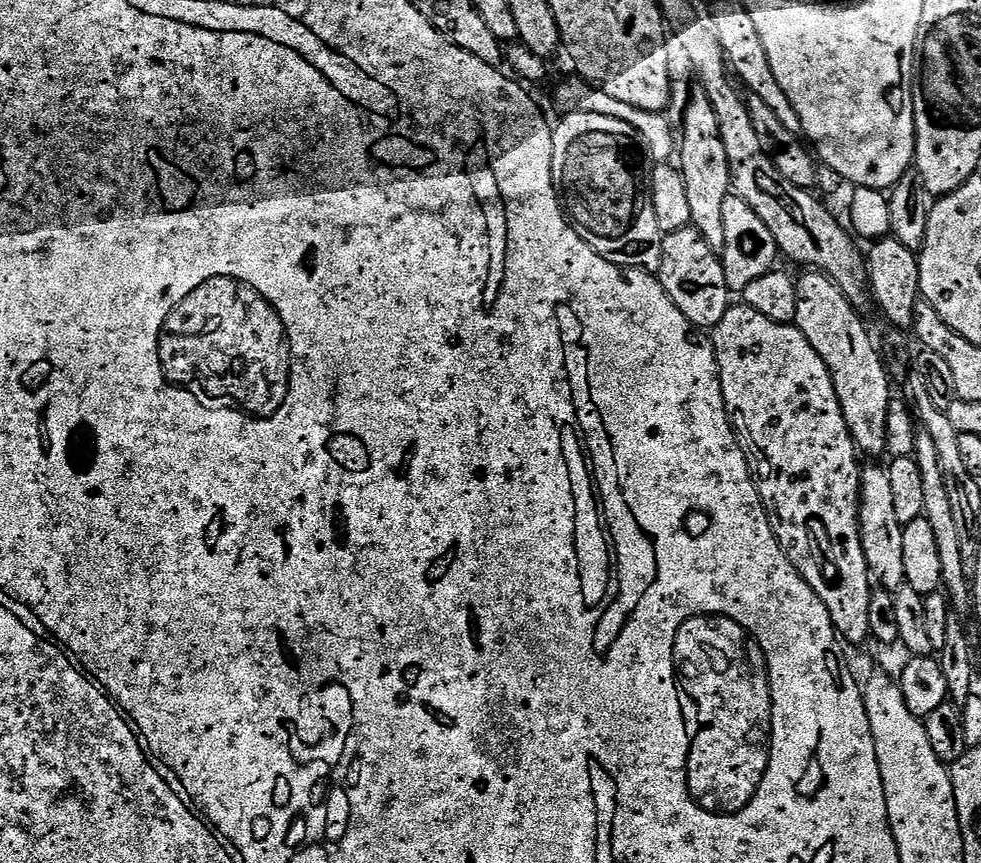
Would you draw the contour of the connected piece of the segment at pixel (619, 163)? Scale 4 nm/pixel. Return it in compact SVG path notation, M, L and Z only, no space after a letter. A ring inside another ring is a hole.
M572 114L569 120L555 125L552 133L554 146L553 173L562 193L566 212L575 227L586 234L596 253L619 268L640 268L644 272L659 273L666 233L658 224L658 215L652 197L652 170L654 163L633 126L602 114Z

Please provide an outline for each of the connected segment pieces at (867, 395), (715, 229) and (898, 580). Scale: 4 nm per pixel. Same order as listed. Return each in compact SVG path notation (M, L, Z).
M808 270L804 274L798 280L800 302L794 323L832 372L832 381L857 449L876 456L889 447L888 407L894 402L889 369L884 369L884 360L867 326L860 321L861 313L853 307L840 285L823 272Z
M696 88L687 99L684 109L684 130L680 132L678 158L680 169L687 183L693 227L706 238L709 246L717 252L725 246L725 226L722 224L722 209L732 192L732 172L726 154L721 126L712 102L702 88Z
M865 467L862 472L862 501L860 509L861 536L869 569L880 584L896 592L905 587L908 579L906 554L904 553L904 525L895 514L895 496L889 473L883 468Z

